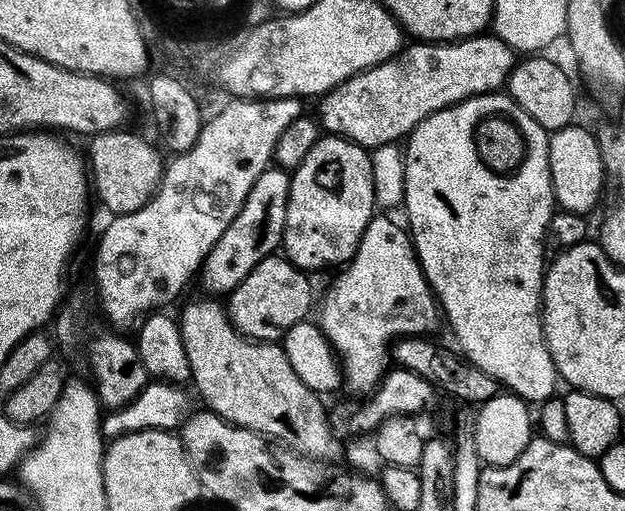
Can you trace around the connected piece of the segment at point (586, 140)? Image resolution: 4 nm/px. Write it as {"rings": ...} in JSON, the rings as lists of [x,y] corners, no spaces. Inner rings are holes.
{"rings":[[[569,125],[548,136],[548,164],[552,174],[552,198],[557,208],[577,213],[588,210],[604,191],[606,170],[595,134],[584,127]]]}

